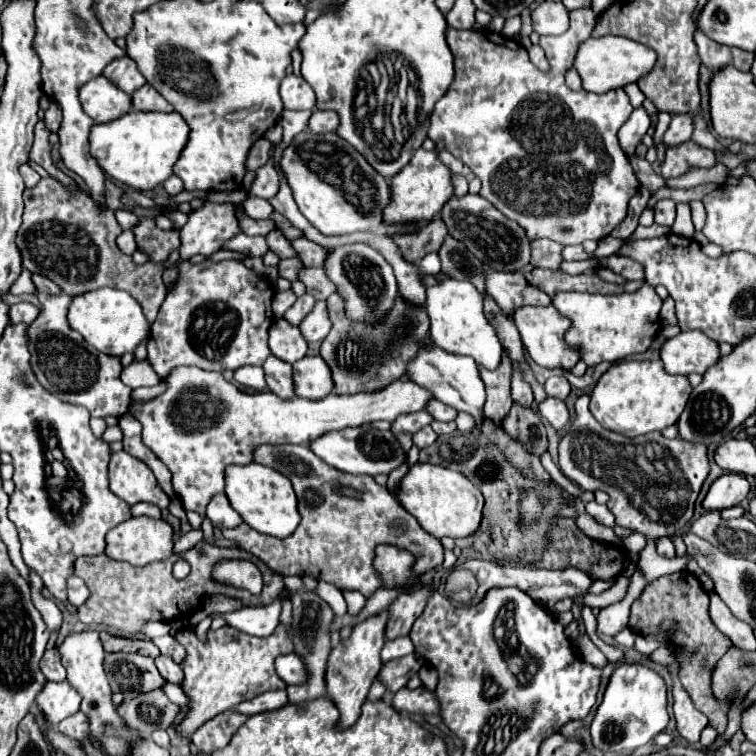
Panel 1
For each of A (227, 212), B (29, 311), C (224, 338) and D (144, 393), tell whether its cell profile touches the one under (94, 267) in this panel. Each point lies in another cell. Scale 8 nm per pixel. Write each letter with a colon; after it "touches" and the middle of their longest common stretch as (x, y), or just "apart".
A: touches (162, 278)
B: apart
C: touches (159, 307)
D: apart

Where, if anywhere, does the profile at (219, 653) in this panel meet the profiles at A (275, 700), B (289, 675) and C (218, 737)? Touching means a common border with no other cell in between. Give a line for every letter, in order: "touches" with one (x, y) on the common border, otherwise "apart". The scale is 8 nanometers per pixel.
A: touches (259, 694)
B: touches (277, 671)
C: touches (212, 718)

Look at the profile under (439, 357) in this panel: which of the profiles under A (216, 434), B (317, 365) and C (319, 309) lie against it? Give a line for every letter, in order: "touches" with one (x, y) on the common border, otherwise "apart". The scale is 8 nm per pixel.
A: touches (422, 388)
B: apart
C: apart

